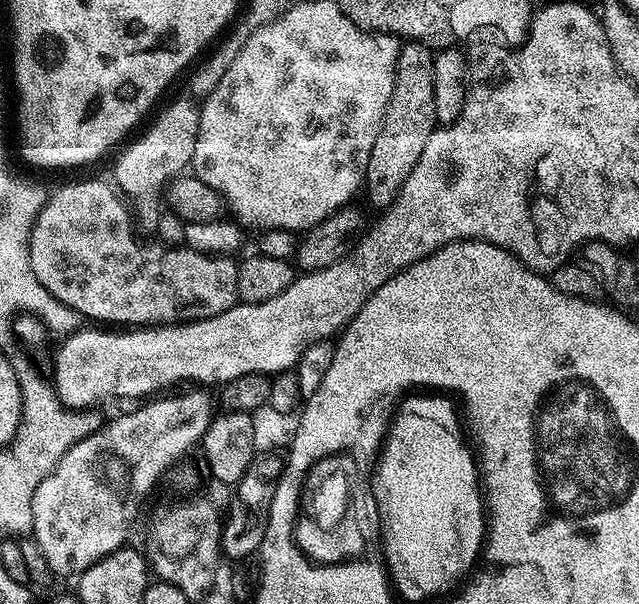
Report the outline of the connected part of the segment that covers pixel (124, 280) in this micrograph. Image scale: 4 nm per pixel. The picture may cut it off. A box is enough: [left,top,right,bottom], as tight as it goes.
[28,181,240,327]

